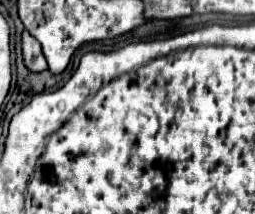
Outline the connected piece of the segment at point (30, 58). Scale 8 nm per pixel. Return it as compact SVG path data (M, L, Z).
M23 31L23 61L25 61L25 67L33 73L41 73L47 69L47 61L43 57L39 41L33 39L27 31Z

